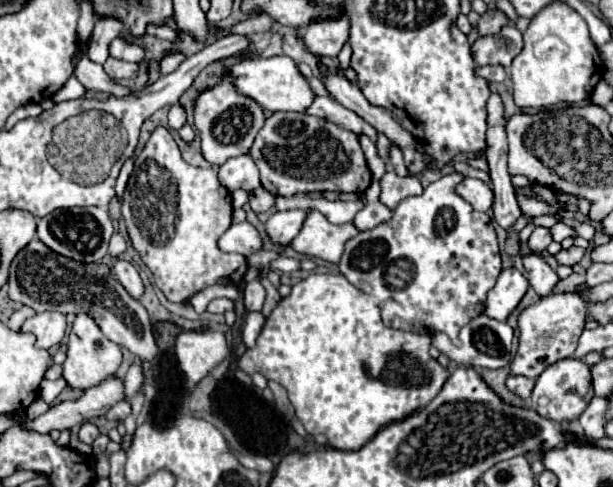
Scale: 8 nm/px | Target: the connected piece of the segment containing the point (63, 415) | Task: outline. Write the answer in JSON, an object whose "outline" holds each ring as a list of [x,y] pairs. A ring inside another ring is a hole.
{"outline":[[[107,378],[99,386],[85,390],[77,400],[65,400],[51,406],[45,414],[35,420],[25,422],[27,430],[35,430],[39,434],[49,434],[51,430],[65,430],[95,416],[103,416],[115,402],[123,400],[123,382],[117,378]]]}

